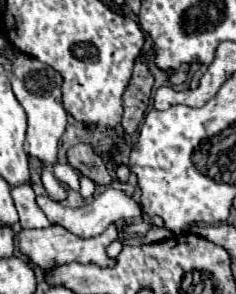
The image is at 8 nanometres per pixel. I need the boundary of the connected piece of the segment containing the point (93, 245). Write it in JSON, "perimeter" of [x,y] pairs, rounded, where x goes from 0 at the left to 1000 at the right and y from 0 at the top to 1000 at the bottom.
{"perimeter":[[[212,765],[195,779],[93,779],[76,793],[76,833],[85,854],[127,874],[153,901],[169,901],[178,915],[203,915],[237,895],[280,895],[280,888],[331,888],[331,895],[407,895],[407,901],[483,901],[483,888],[449,867],[449,840],[492,813],[500,772],[466,765],[432,799],[415,806],[381,806],[381,813],[347,813],[347,806],[314,806],[297,786],[280,786],[254,765]]]}

